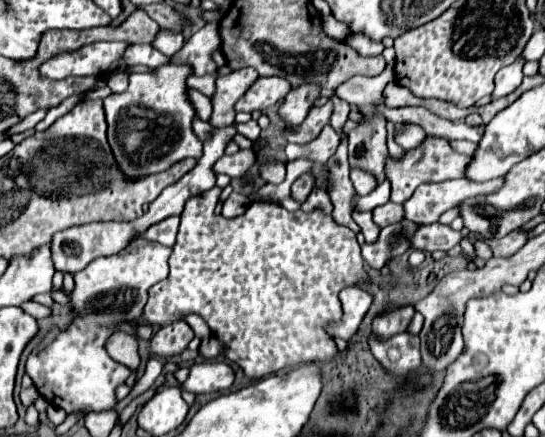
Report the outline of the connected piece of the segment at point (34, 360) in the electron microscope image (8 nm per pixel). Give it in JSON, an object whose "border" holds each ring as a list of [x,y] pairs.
{"border":[[[135,238],[119,254],[97,258],[85,270],[73,274],[75,288],[69,294],[69,302],[75,318],[37,356],[27,358],[27,372],[49,404],[63,408],[67,414],[115,408],[115,390],[129,378],[131,370],[109,358],[105,342],[119,322],[137,322],[141,318],[149,288],[169,274],[169,254],[171,248],[167,246]]]}

